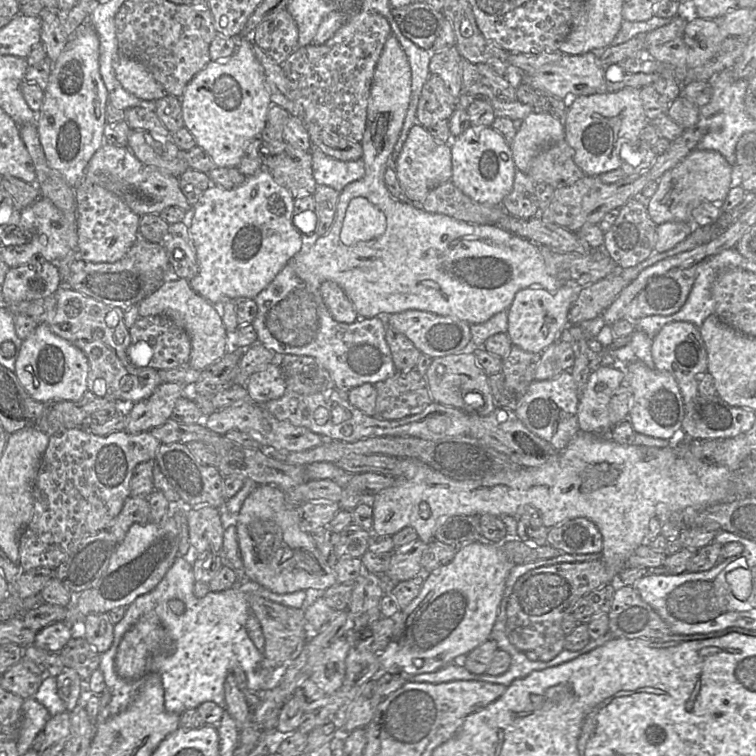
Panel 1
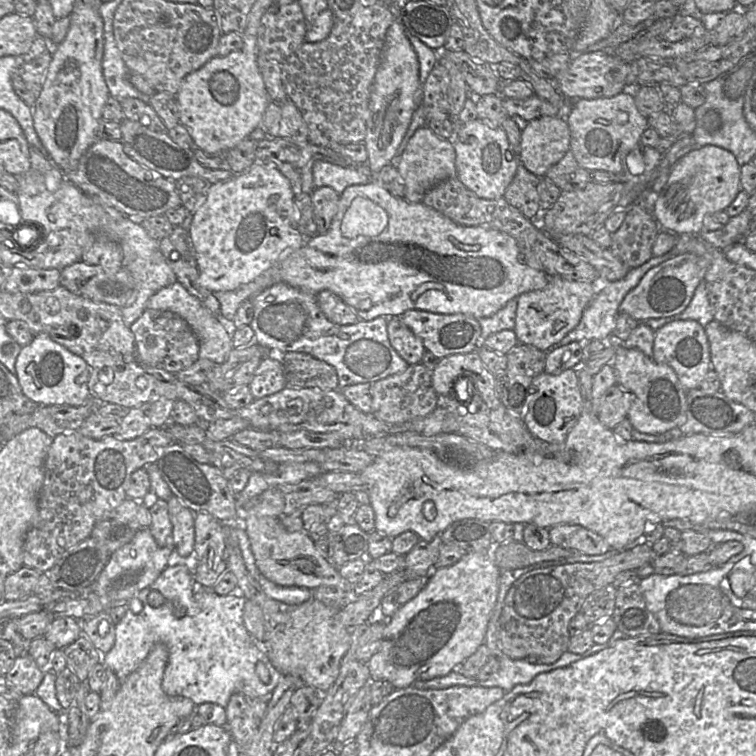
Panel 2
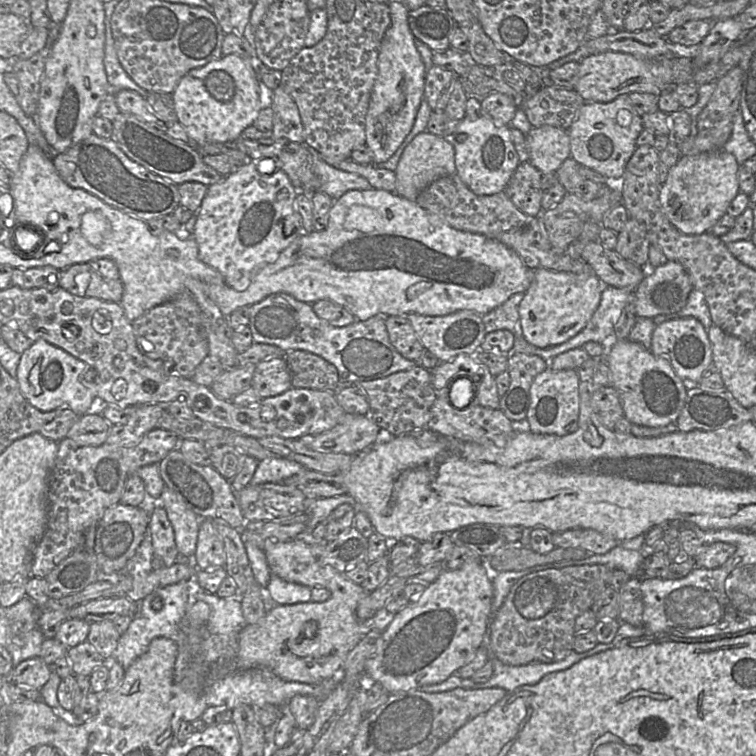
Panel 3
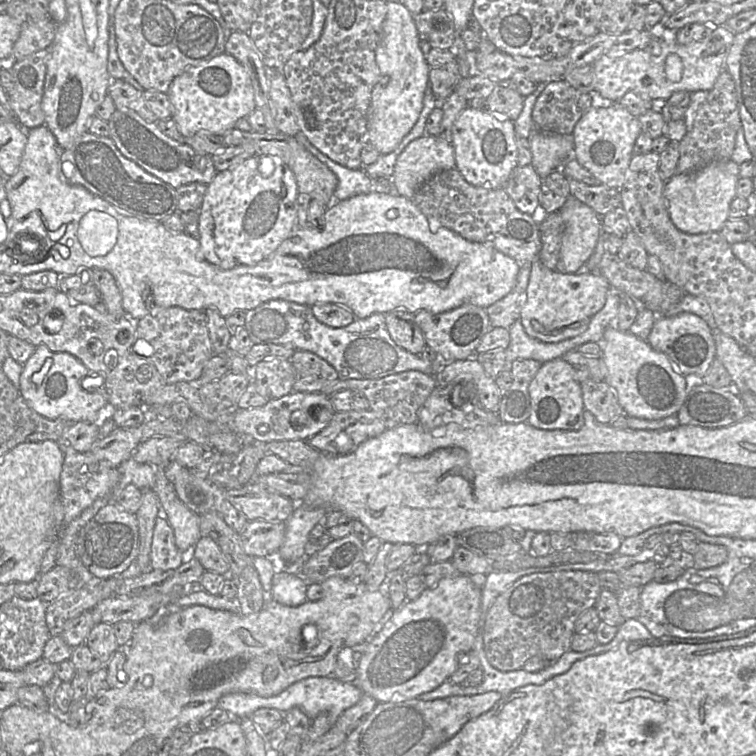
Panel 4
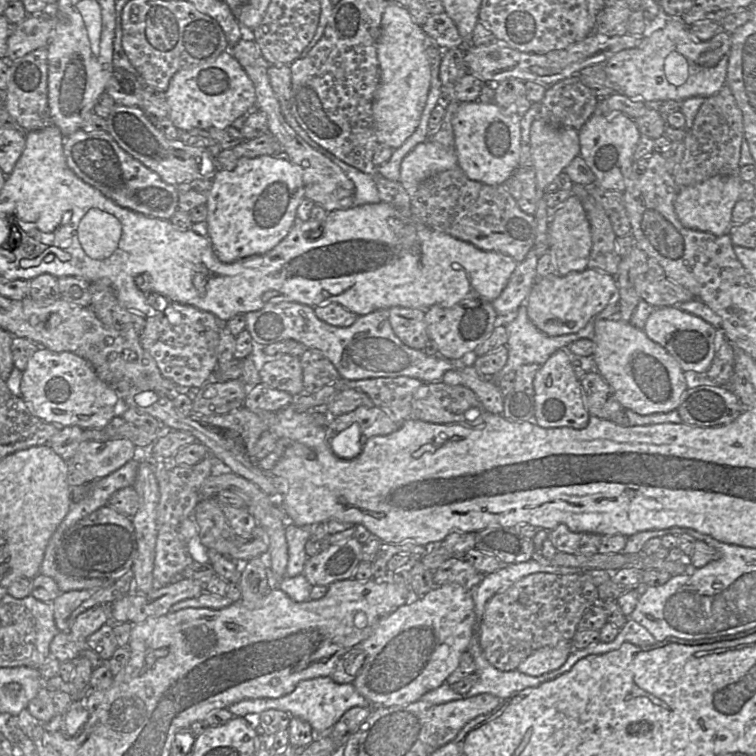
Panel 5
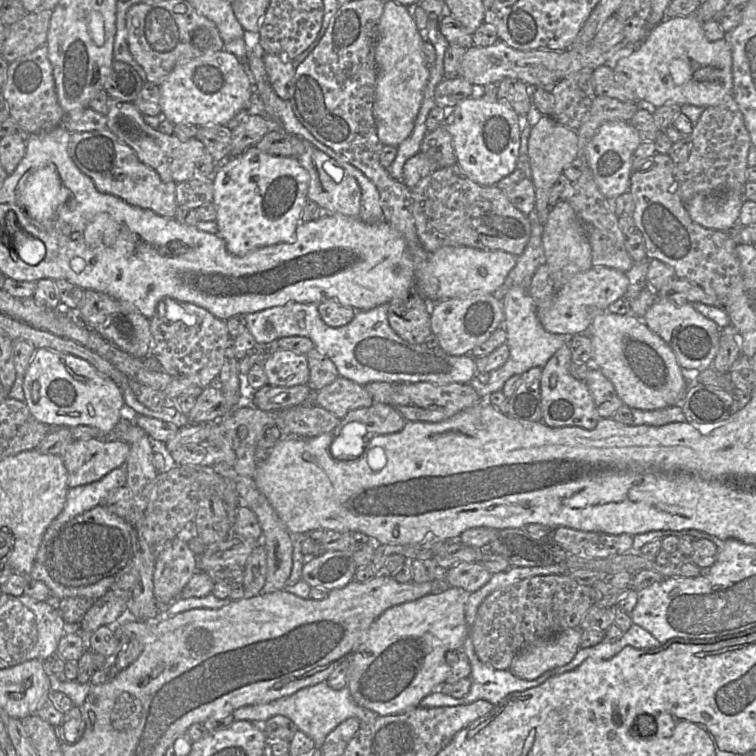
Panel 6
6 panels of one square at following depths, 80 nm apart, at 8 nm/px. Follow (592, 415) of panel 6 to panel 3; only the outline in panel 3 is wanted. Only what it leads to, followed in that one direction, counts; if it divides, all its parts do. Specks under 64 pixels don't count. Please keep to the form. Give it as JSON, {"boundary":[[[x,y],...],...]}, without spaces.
{"boundary":[[[547,367],[533,380],[530,387],[530,406],[526,420],[529,431],[542,435],[565,436],[578,429],[580,412],[580,379],[576,369],[555,371]]]}

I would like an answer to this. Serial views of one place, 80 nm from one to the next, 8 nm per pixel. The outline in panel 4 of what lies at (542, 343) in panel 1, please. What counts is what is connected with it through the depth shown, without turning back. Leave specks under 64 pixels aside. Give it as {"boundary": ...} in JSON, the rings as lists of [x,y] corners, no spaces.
{"boundary":[[[539,259],[531,263],[531,273],[526,291],[526,299],[520,313],[525,332],[531,338],[542,342],[559,342],[580,335],[588,328],[592,317],[606,302],[607,294],[613,290],[605,277],[599,273],[583,270],[576,273],[563,273],[545,267]]]}

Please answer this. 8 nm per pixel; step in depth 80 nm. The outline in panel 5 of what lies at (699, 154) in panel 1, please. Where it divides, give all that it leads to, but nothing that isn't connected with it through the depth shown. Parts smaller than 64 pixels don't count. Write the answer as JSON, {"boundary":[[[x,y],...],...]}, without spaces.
{"boundary":[[[738,174],[717,175],[698,184],[679,188],[674,202],[675,213],[681,224],[689,229],[715,235],[729,233],[733,224],[732,211],[740,199],[741,180]]]}

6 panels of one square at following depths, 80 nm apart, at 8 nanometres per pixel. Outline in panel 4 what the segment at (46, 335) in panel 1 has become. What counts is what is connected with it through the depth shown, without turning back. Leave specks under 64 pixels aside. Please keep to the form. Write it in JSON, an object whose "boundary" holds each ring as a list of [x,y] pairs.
{"boundary":[[[42,344],[36,346],[35,352],[23,365],[18,390],[27,405],[45,418],[95,423],[99,410],[108,401],[102,393],[88,392],[81,387],[81,379],[91,376],[92,372],[70,353],[52,352]]]}

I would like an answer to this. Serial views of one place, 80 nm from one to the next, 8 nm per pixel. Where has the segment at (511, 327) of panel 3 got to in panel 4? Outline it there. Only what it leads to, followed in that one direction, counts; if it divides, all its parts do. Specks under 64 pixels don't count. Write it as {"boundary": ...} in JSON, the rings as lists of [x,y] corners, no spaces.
{"boundary":[[[531,264],[521,265],[515,287],[501,300],[485,310],[489,317],[491,328],[509,328],[520,318],[520,313],[526,299],[526,291],[531,273]]]}

